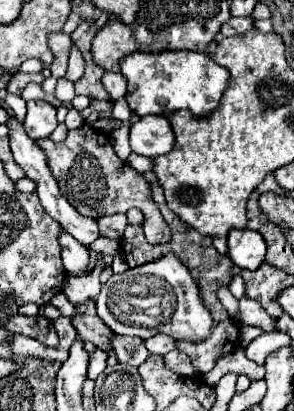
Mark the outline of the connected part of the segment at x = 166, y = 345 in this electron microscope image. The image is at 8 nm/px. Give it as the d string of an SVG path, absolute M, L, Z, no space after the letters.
M155 334L153 338L147 338L145 340L145 346L151 354L159 354L159 356L165 356L167 352L175 350L177 348L177 340L167 336L167 334Z

